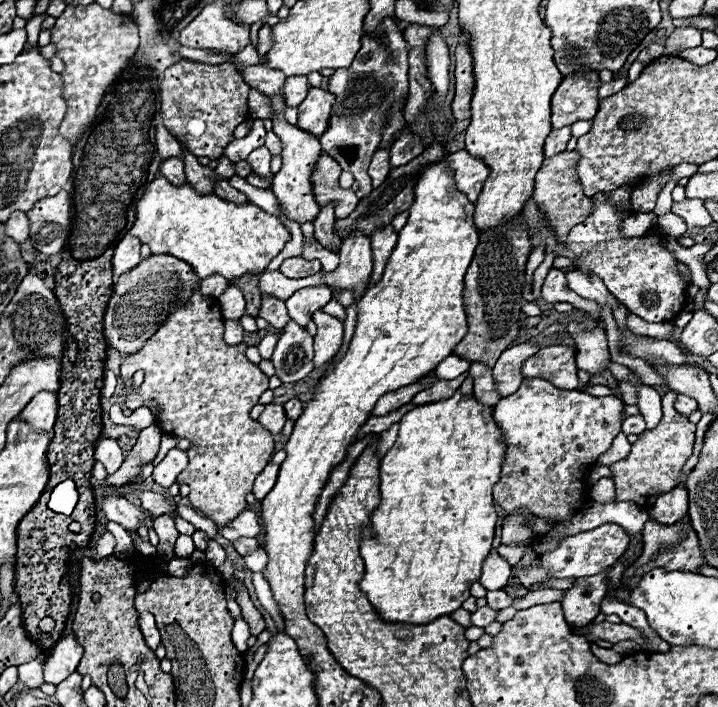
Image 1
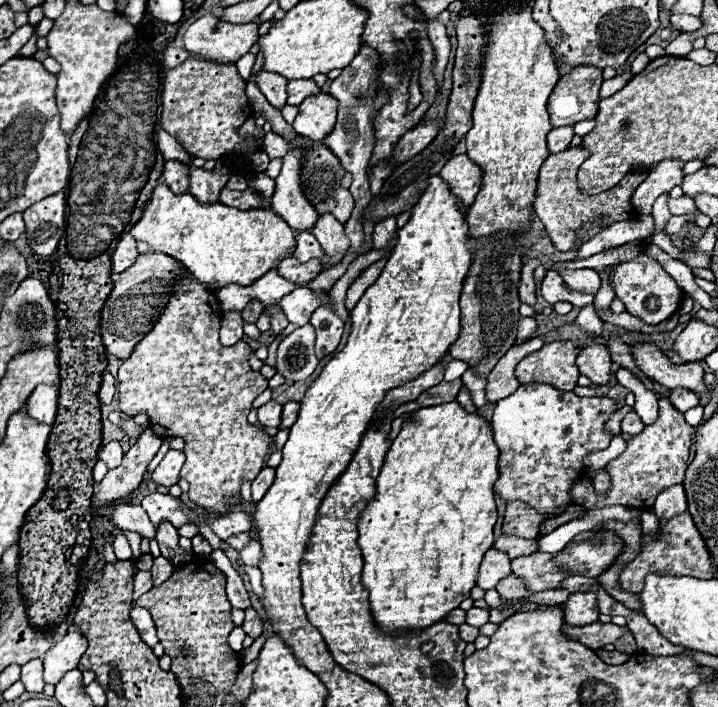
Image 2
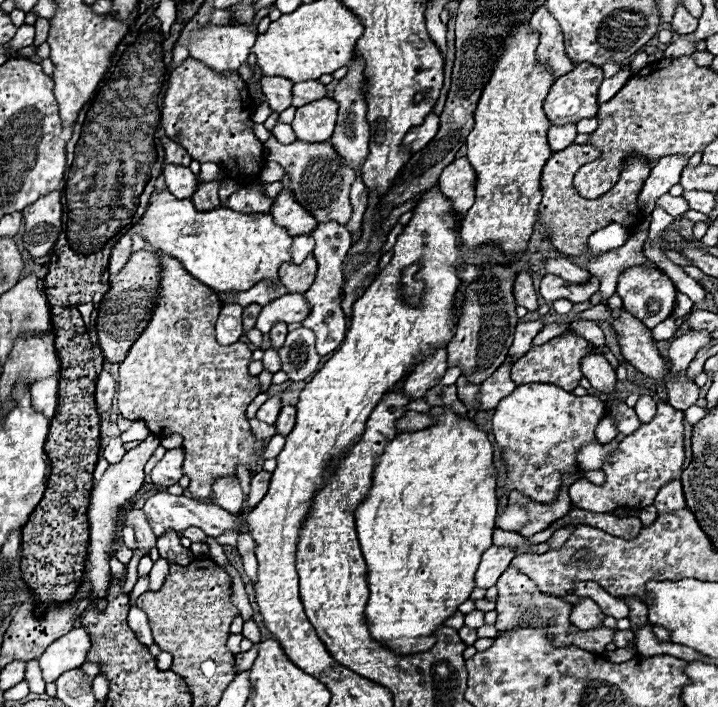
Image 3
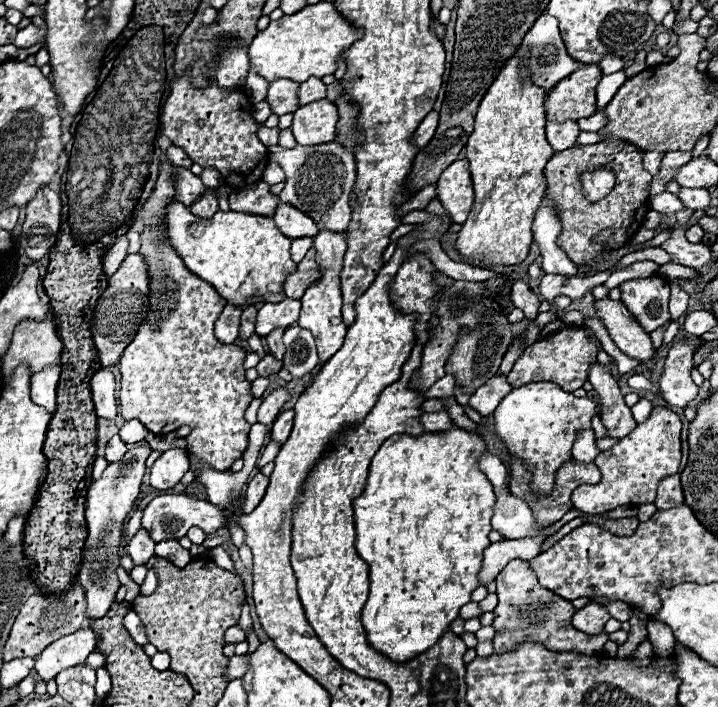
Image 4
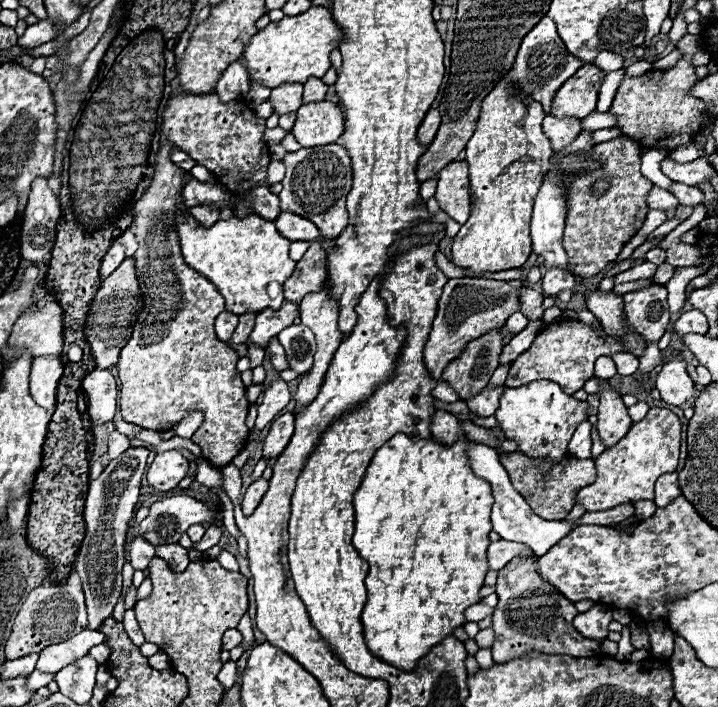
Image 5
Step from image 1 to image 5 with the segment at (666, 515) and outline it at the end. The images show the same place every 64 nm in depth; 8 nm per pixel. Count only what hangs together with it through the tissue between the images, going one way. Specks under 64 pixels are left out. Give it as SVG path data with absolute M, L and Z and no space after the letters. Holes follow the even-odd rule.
M678 472L660 476L660 480L656 482L656 498L654 498L656 506L664 508L664 506L668 506L678 496L682 496L680 486L678 486Z

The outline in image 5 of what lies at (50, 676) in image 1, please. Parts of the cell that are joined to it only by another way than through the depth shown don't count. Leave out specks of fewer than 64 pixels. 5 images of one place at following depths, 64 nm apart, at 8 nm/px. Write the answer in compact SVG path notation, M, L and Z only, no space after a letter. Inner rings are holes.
M86 628L80 634L64 640L64 642L58 642L58 644L44 648L44 652L40 652L36 670L56 674L56 672L60 672L60 668L64 668L64 666L76 662L78 658L86 656L90 652L90 648L94 648L102 642L106 642L106 636L102 632Z

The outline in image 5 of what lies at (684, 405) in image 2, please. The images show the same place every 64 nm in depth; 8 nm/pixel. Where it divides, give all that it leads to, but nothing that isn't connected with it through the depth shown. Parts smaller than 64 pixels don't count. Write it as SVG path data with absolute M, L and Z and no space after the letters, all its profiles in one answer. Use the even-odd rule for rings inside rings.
M674 350L668 362L662 366L660 374L656 376L656 388L660 390L662 400L672 406L682 406L696 392L694 382L686 372L688 362L680 356L680 352L682 350Z

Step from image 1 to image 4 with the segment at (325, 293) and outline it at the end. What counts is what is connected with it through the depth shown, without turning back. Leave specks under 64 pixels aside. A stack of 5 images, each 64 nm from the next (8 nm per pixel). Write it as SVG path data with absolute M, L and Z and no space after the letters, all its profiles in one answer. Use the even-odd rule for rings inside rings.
M284 298L276 304L264 304L256 318L256 334L266 338L268 332L272 332L272 328L288 328L292 322L298 322L300 310L302 304L296 298Z

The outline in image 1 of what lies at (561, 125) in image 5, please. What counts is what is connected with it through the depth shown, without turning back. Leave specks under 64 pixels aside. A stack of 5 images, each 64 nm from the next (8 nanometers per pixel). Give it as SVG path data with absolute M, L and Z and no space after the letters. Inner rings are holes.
M560 128L560 132L552 130L550 136L546 138L546 144L544 144L544 156L550 158L550 156L564 152L568 140L570 140L570 128Z

